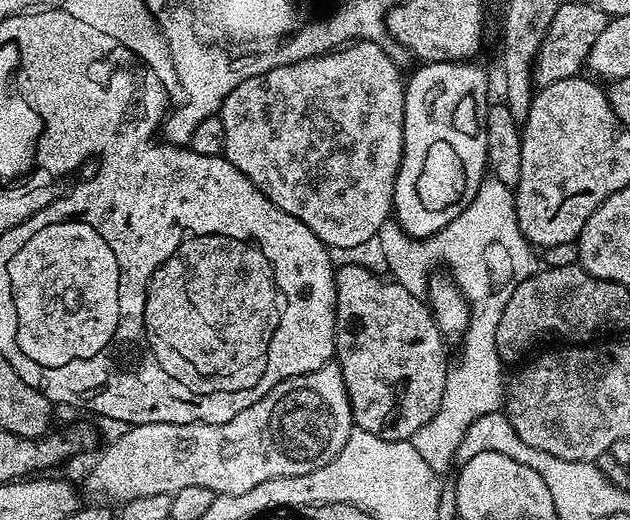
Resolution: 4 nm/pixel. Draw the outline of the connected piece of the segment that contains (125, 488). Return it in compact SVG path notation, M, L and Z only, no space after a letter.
M327 364L316 368L316 372L285 378L283 382L276 384L276 388L272 388L272 392L268 392L263 398L256 400L256 404L252 404L252 408L244 408L244 412L240 412L232 420L228 420L228 424L197 422L196 424L140 424L130 427L130 431L124 436L111 441L106 446L108 448L99 456L98 463L95 464L94 471L91 472L86 486L98 494L103 494L106 498L111 498L115 504L136 500L139 496L175 494L180 492L180 488L192 488L192 484L198 485L199 488L212 488L212 492L216 496L220 494L240 496L244 492L252 492L252 488L256 488L256 484L264 484L264 480L276 480L284 476L304 476L308 472L316 472L316 468L324 468L324 464L332 461L340 452L340 448L344 448L344 444L350 439L350 432L353 429L355 429L354 417L352 416L350 397L346 391L342 369L337 364Z

